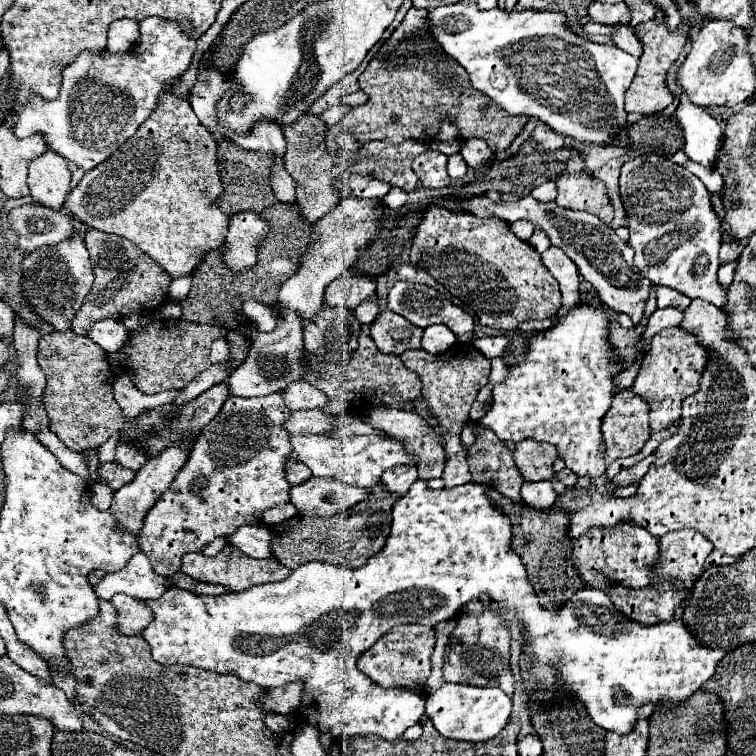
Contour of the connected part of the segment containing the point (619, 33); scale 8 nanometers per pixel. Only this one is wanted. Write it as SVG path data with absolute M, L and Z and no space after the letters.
M618 25L618 27L616 27L616 33L612 35L612 39L614 39L614 43L616 43L622 51L626 51L626 53L630 53L630 55L634 55L634 57L640 57L640 55L642 55L642 43L638 41L638 37L636 37L634 31L630 29L630 25Z

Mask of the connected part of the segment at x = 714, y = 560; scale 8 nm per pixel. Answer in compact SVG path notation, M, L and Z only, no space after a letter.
M714 551L714 553L710 553L710 557L706 561L706 567L712 567L712 565L734 565L738 561L742 561L742 555L738 555L738 557L726 557L724 553Z

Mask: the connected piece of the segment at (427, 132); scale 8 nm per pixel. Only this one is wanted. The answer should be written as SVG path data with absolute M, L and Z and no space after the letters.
M410 7L404 21L372 57L358 83L360 89L368 93L368 101L352 109L344 117L342 125L352 129L362 143L374 139L390 143L402 143L406 139L432 143L440 131L440 123L448 119L458 127L460 141L478 137L488 141L490 149L496 153L508 149L530 119L502 113L490 97L478 93L470 85L470 77L464 67L446 57L438 41L430 35L426 9Z

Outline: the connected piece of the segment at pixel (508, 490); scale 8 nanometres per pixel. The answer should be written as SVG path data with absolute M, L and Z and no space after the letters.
M472 421L472 427L480 431L474 445L468 447L468 465L474 483L490 483L504 497L510 497L514 503L522 503L520 487L522 475L514 463L512 451L486 427Z

